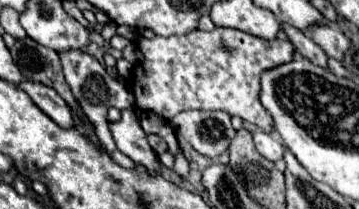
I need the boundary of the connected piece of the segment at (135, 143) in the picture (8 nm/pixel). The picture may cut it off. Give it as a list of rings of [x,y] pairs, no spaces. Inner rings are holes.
[[[124,109],[120,121],[110,121],[110,131],[116,141],[116,147],[128,155],[132,161],[136,161],[142,167],[156,169],[156,155],[148,145],[146,133],[140,127],[140,117],[138,111]]]

